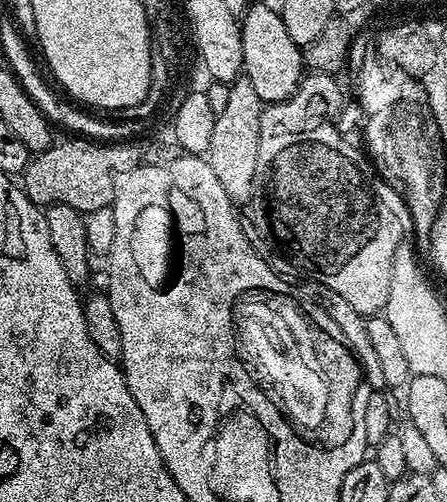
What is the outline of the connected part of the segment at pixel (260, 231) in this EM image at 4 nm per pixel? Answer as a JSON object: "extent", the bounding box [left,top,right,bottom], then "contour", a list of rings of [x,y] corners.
{"extent":[240,216,387,389],"contour":[[[251,216],[242,217],[240,221],[241,229],[246,238],[248,238],[249,244],[252,245],[253,249],[260,254],[260,257],[267,262],[271,270],[274,270],[276,276],[283,278],[289,284],[293,284],[295,287],[299,288],[300,293],[303,294],[304,297],[315,301],[316,304],[328,314],[328,317],[339,326],[340,330],[343,331],[343,336],[346,343],[349,345],[350,351],[353,352],[354,356],[357,357],[361,363],[362,373],[365,375],[370,389],[384,389],[387,386],[387,382],[383,375],[383,369],[380,367],[379,358],[376,357],[376,351],[373,349],[372,343],[368,337],[366,326],[367,318],[359,314],[359,312],[355,310],[355,306],[348,304],[348,301],[346,301],[344,297],[340,297],[340,295],[329,286],[324,286],[324,284],[318,280],[302,276],[297,266],[276,248],[276,240],[272,234],[270,234],[269,229],[266,228],[265,222],[256,222]]]}

